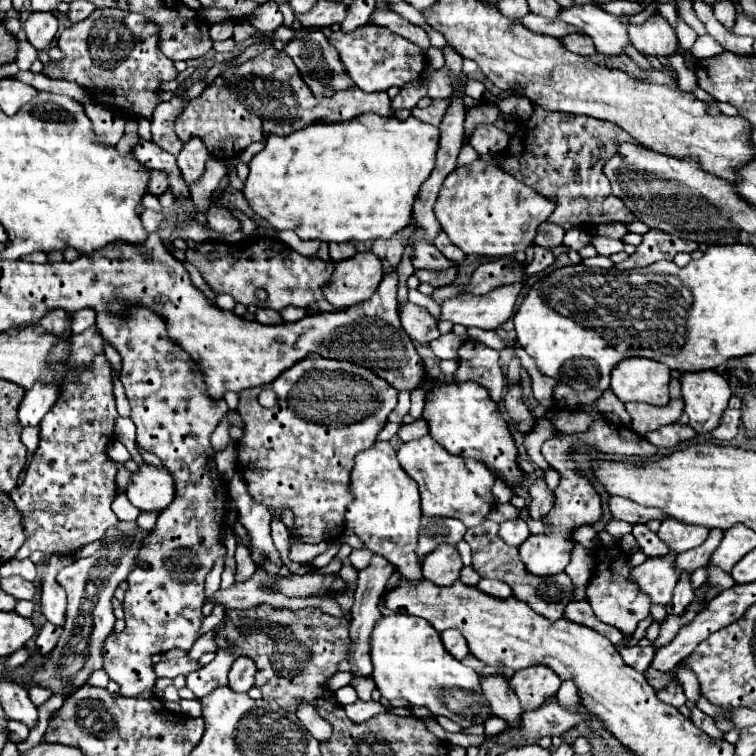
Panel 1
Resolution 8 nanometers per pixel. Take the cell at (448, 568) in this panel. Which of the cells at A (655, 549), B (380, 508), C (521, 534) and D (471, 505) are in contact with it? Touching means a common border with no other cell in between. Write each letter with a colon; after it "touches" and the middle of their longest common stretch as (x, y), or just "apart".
A: apart
B: touches (420, 568)
C: apart
D: apart

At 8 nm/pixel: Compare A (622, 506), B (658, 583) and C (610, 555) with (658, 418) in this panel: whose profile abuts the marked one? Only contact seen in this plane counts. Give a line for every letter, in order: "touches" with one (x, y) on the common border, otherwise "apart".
A: apart
B: apart
C: apart

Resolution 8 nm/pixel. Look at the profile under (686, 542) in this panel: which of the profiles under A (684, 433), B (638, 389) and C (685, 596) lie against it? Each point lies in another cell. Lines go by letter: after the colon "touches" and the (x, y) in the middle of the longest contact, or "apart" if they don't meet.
A: apart
B: apart
C: apart

